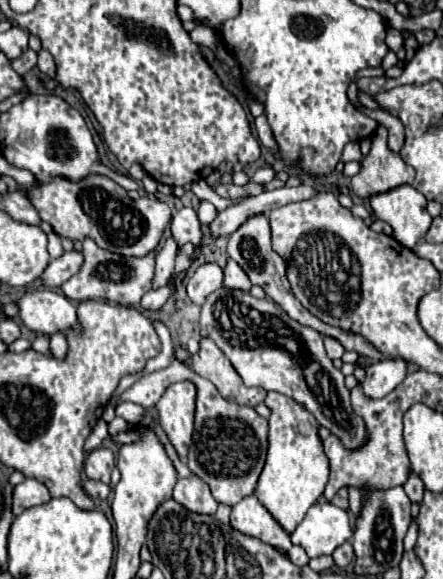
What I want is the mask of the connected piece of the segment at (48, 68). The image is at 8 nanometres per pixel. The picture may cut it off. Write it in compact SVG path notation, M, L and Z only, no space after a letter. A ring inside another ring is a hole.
M44 48L38 52L38 68L40 68L40 72L44 72L48 76L54 76L56 74L56 66L52 62L52 56Z

